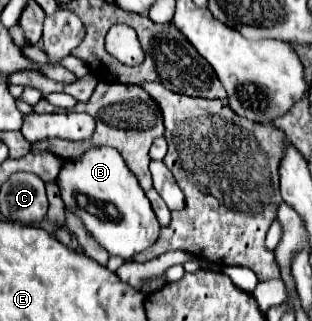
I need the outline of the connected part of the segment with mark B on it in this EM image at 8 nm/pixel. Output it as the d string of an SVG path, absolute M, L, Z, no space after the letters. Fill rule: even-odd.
M109 147L89 149L79 161L67 161L61 167L57 183L61 187L65 205L83 219L87 231L103 249L107 249L109 255L117 255L129 261L159 239L161 227L151 209L151 203L135 177L131 177L131 171L127 169L123 157L119 157L119 151ZM77 195L85 195L89 199L85 209L77 205Z

